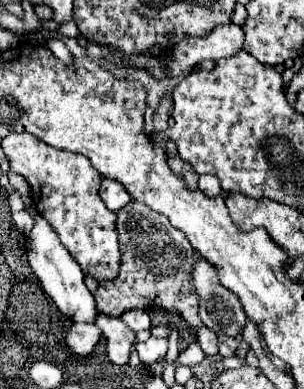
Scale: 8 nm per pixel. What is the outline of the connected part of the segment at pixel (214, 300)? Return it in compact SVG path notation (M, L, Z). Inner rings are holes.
M200 259L194 265L194 283L200 297L200 319L216 335L236 337L242 333L248 317L232 291L218 283L216 269L208 261Z

